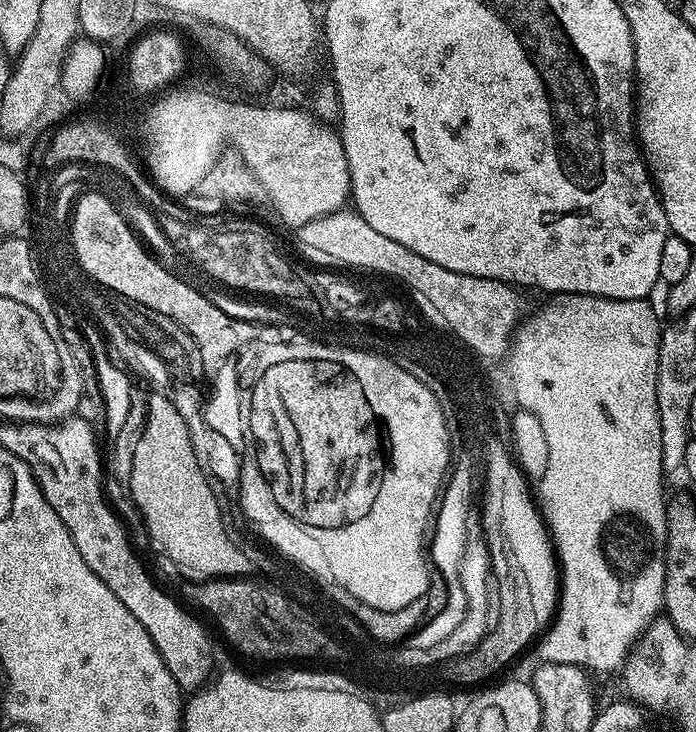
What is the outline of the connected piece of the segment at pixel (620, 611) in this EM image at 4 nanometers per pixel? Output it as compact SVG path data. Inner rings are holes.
M564 294L559 298L552 298L545 308L540 308L532 317L529 315L517 327L510 343L511 352L509 360L506 363L506 369L512 375L512 392L516 395L516 400L523 411L529 412L542 424L542 434L546 436L546 446L548 447L548 461L546 462L546 474L538 481L540 488L540 496L538 495L538 504L542 509L542 515L546 521L546 527L550 533L551 539L554 541L555 551L558 553L558 568L562 573L562 587L558 592L558 607L554 613L554 619L551 621L550 627L543 633L540 644L540 660L545 664L578 664L585 670L596 672L612 672L623 669L624 661L630 655L630 649L637 640L640 639L640 633L657 619L658 613L661 611L664 603L664 579L666 578L666 538L668 537L668 527L666 526L666 495L664 496L664 479L666 473L662 466L662 426L658 422L658 358L660 357L660 334L662 331L662 323L656 317L654 309L648 305L647 299L642 300L611 300L610 298L602 298L601 296L581 296L579 294Z

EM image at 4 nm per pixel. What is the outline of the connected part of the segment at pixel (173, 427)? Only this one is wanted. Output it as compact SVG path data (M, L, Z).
M159 394L149 395L147 406L148 417L152 420L162 420L162 426L152 426L150 430L142 430L134 456L130 486L131 503L140 511L140 516L148 527L148 536L152 539L153 546L162 555L169 556L178 567L189 568L190 571L197 572L196 576L200 578L249 575L253 571L252 560L228 537L229 529L222 522L222 514L214 490L202 474L202 466L198 466L198 458L190 442L190 430L182 414L178 414L178 406L174 406L174 402L170 402L167 396Z

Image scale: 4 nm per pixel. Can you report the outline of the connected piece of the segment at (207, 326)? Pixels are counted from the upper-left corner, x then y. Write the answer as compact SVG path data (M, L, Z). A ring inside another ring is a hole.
M92 190L81 198L71 209L76 218L76 244L84 264L91 272L96 273L105 283L113 283L122 288L124 296L140 298L140 303L150 310L158 310L158 314L166 314L166 318L174 318L178 326L182 326L191 336L200 338L222 338L216 336L216 318L213 303L206 301L201 295L186 292L182 284L171 276L165 275L160 268L148 261L148 257L140 252L133 243L132 236L125 231L125 225L117 219L115 212L108 207L98 190Z

